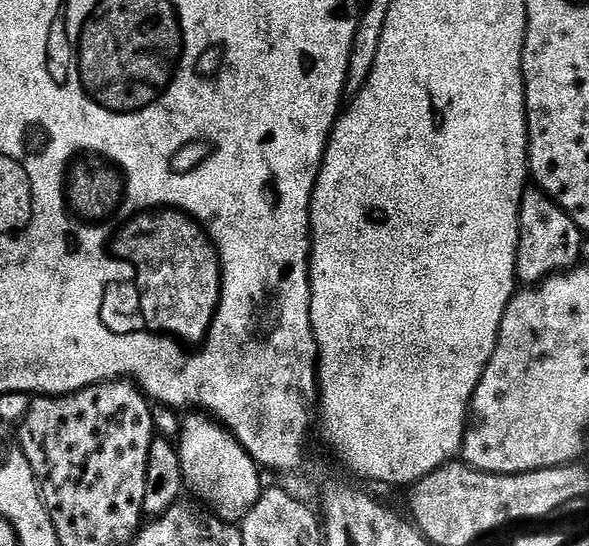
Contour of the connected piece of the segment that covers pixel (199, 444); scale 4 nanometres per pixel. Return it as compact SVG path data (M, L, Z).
M198 416L202 418L190 418L181 423L180 426L180 437L177 439L176 442L176 449L178 451L178 460L180 464L182 465L182 477L184 479L184 486L187 491L190 490L192 493L195 494L196 497L199 498L200 501L203 502L206 506L211 506L213 513L217 515L218 518L222 520L240 520L243 518L247 511L251 508L251 506L257 502L258 497L262 494L264 490L264 483L262 484L262 478L258 473L260 473L260 467L257 462L254 461L253 458L250 457L250 454L246 449L243 448L243 446L235 440L233 434L230 433L229 430L223 428L217 421L211 420L209 417L206 416Z

